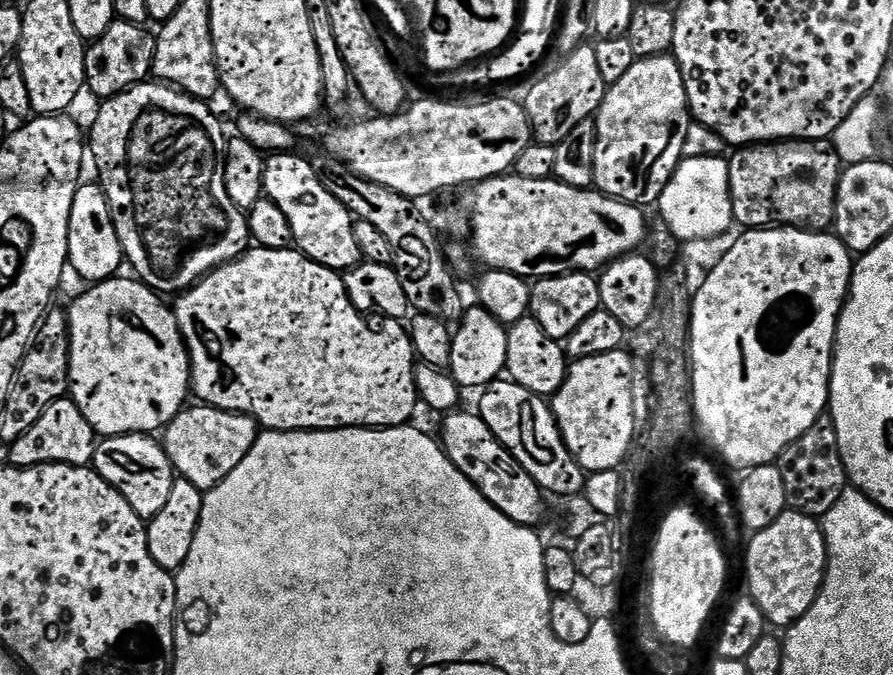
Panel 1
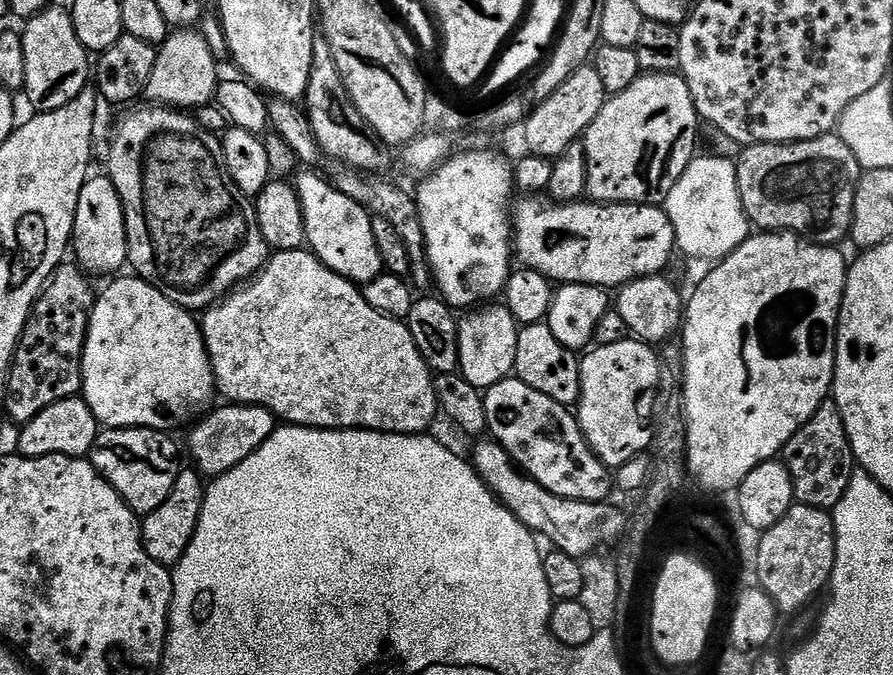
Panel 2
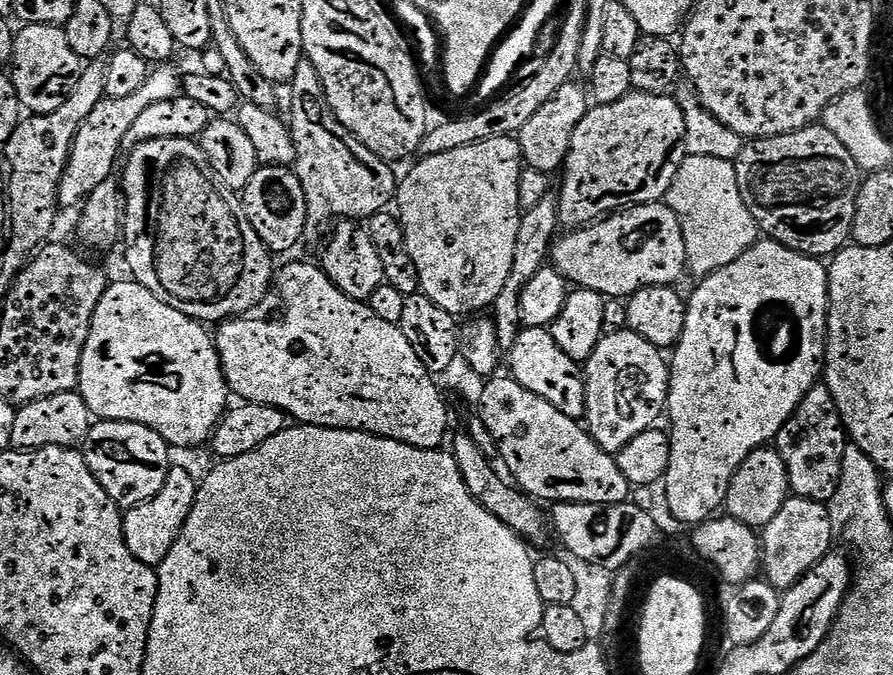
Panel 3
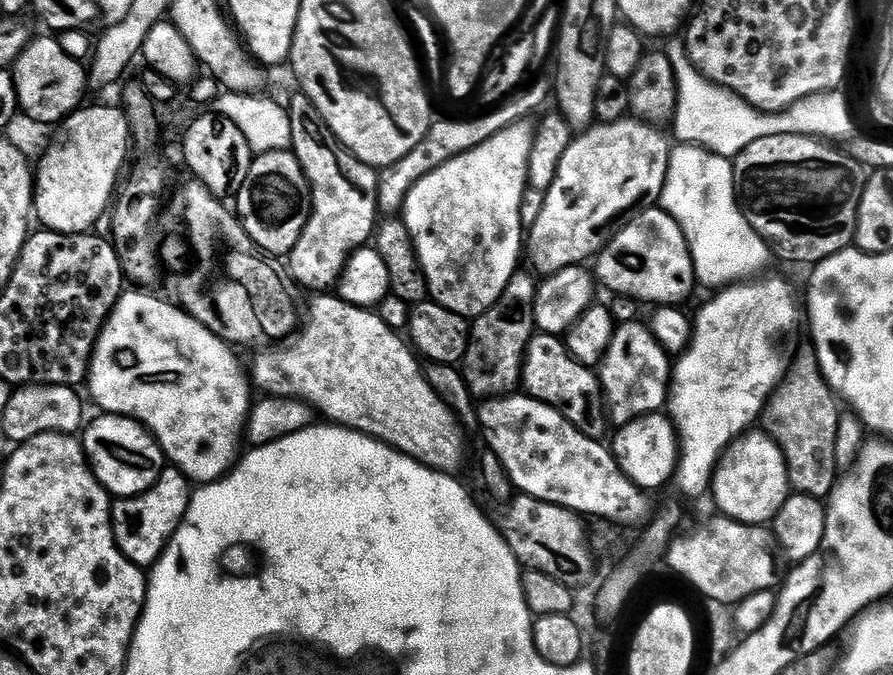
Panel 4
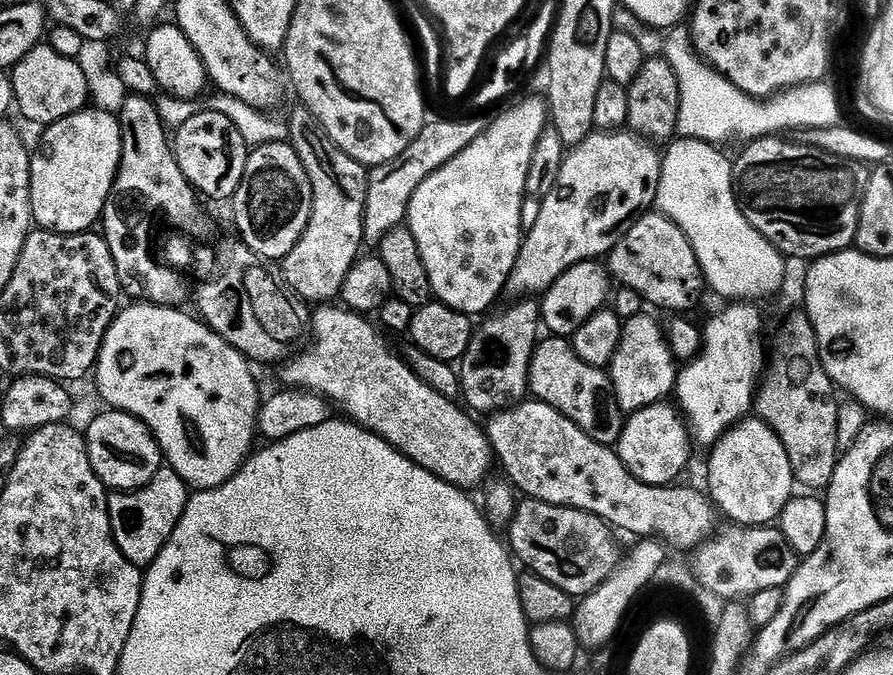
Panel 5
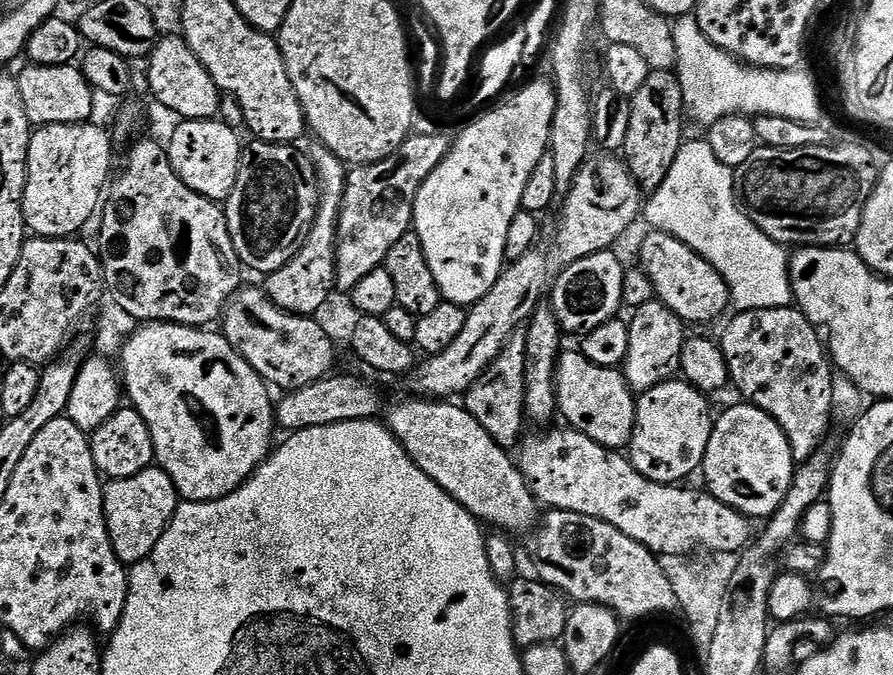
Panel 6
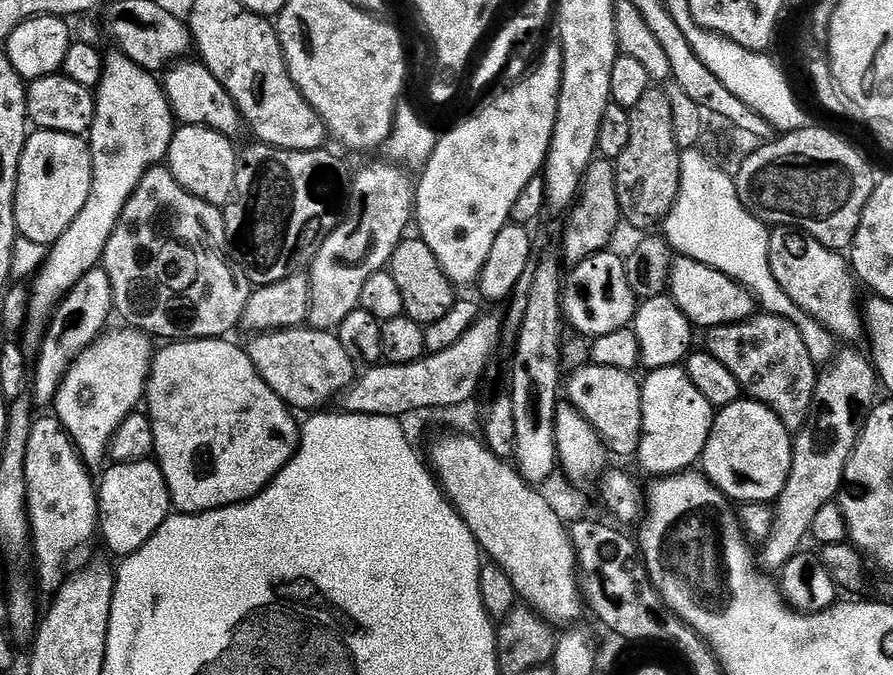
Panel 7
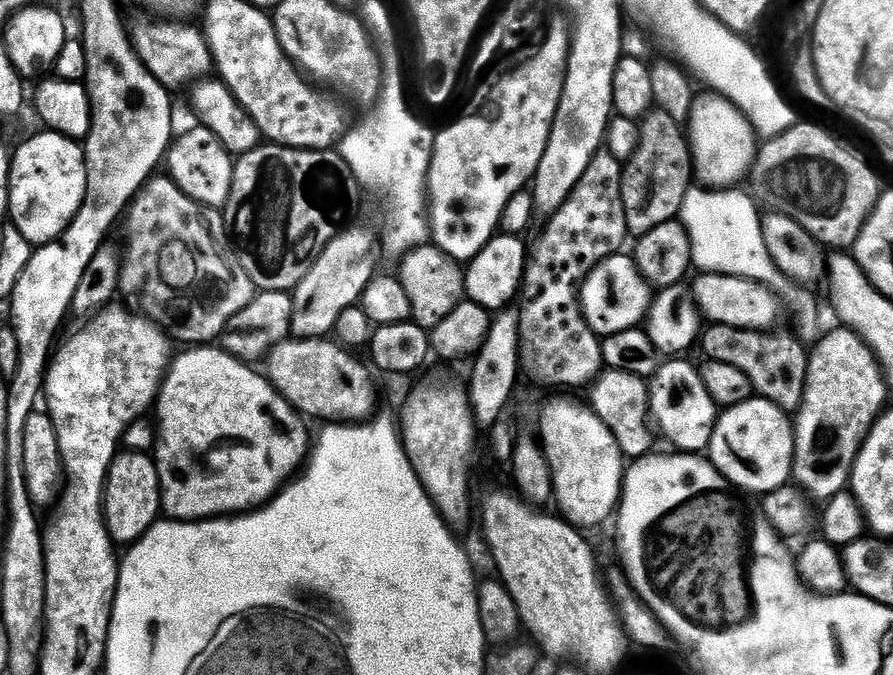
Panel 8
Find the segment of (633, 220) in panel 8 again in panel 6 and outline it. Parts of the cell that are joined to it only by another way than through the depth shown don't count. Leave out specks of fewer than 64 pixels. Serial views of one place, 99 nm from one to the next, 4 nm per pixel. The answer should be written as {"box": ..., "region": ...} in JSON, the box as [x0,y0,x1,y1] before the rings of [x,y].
{"box":[622,71,685,194],"region":[[[649,71],[642,90],[630,97],[626,142],[622,149],[628,172],[645,193],[651,194],[666,178],[674,158],[678,154],[682,137],[680,130],[685,120],[685,104],[675,71]]]}

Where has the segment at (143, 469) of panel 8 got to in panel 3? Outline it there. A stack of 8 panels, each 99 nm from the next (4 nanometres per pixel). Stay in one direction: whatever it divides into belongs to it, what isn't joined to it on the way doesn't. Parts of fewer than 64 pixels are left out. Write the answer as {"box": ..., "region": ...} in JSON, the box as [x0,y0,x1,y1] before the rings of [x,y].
{"box":[123,466,197,566],"region":[[[173,466],[168,472],[166,486],[162,486],[162,490],[154,494],[154,498],[123,513],[126,546],[130,546],[130,554],[134,554],[138,562],[158,566],[168,557],[174,542],[180,536],[180,531],[184,529],[184,523],[190,518],[190,510],[196,501],[197,487],[197,477],[192,477],[180,466]]]}

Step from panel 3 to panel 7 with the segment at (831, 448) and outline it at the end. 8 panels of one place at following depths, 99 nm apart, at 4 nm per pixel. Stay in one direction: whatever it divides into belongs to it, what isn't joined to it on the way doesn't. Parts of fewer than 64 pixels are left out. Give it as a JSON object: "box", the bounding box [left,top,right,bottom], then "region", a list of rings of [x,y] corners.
{"box":[702,314,818,434],"region":[[[753,314],[749,320],[737,324],[723,324],[707,329],[708,336],[702,344],[703,351],[709,352],[740,383],[745,397],[767,404],[788,431],[796,434],[808,421],[815,398],[818,379],[818,365],[810,358],[806,342],[794,322],[785,316]]]}

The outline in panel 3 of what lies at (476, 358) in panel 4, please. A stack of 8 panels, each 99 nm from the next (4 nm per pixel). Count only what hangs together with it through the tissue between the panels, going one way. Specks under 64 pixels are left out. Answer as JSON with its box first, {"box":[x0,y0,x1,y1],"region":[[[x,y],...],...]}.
{"box":[492,193,560,350],"region":[[[555,193],[542,198],[534,209],[521,215],[518,239],[515,243],[514,264],[511,266],[506,285],[492,307],[492,319],[496,325],[497,340],[501,349],[510,350],[516,344],[517,334],[522,330],[521,294],[528,282],[545,267],[551,253],[551,246],[560,223],[560,201]]]}

